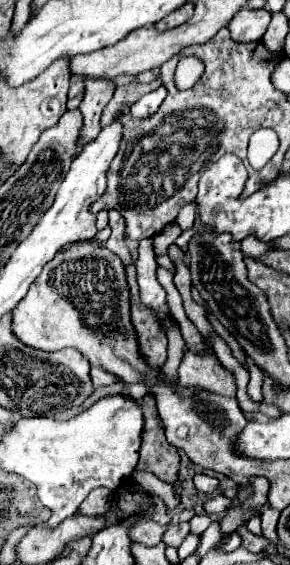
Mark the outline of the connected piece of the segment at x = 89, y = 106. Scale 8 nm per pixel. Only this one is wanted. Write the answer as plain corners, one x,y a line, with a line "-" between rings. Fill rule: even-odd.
84,79
86,85
86,95
80,103
80,111
84,115
84,129
82,129
82,139
78,143
78,151
84,143
88,143
88,139
94,139
100,133
100,115
104,105
110,101
112,93
114,93
114,81
110,79

